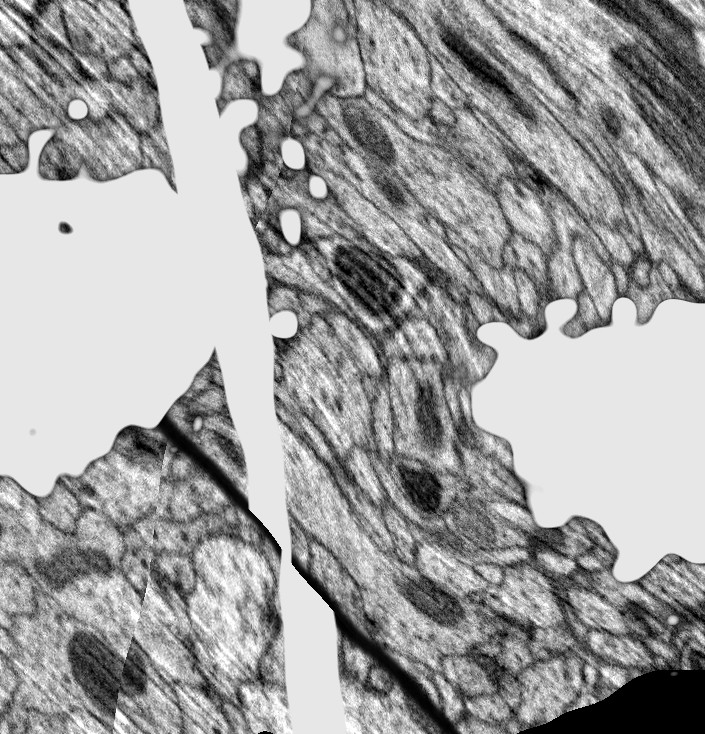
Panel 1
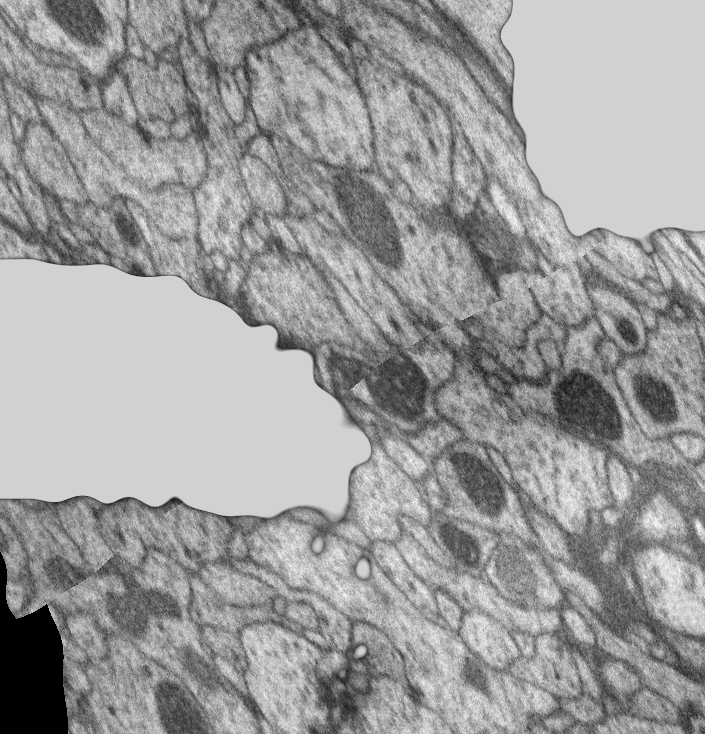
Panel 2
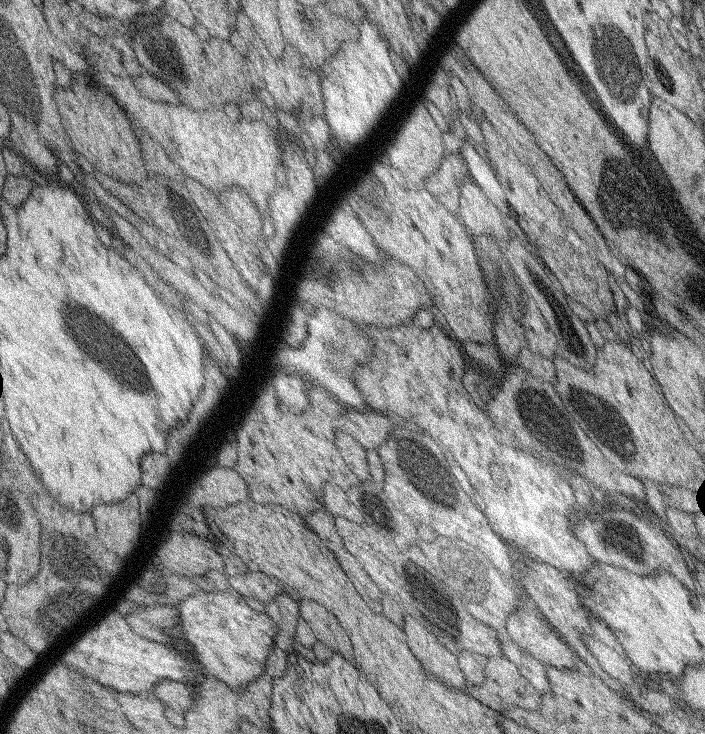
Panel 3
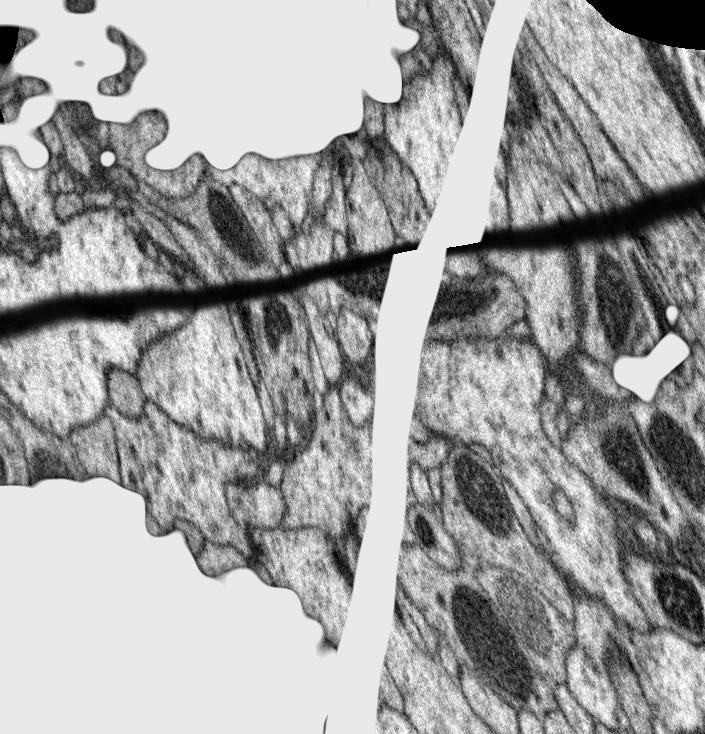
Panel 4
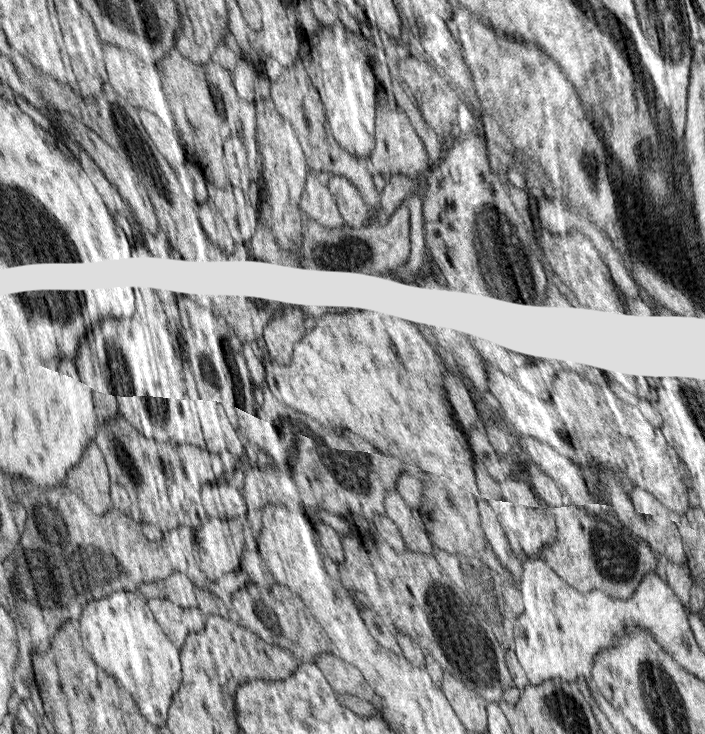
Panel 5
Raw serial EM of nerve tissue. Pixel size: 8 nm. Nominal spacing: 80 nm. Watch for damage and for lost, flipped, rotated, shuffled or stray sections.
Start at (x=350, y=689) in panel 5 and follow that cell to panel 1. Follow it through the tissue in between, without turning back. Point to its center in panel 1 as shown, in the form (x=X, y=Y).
(x=336, y=584)

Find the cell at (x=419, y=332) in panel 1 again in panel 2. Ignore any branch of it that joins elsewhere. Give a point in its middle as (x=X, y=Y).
(x=432, y=441)

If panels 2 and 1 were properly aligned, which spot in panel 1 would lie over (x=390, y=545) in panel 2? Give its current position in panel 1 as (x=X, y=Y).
(x=347, y=464)

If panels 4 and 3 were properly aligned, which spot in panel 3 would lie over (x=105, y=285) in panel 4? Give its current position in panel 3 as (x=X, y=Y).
(x=79, y=278)

